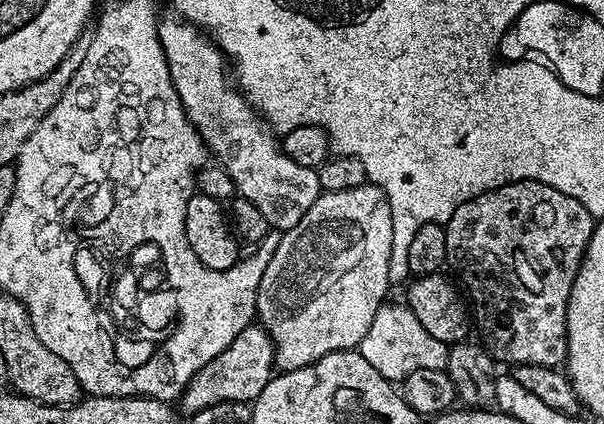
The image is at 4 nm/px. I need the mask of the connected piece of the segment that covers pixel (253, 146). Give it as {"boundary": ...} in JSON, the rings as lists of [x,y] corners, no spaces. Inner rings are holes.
{"boundary":[[[176,16],[173,17],[167,18],[166,21],[164,18],[158,24],[157,37],[161,41],[161,49],[169,64],[169,74],[173,80],[173,86],[179,95],[181,106],[185,108],[189,122],[200,133],[208,152],[210,154],[218,153],[222,157],[220,160],[223,162],[227,175],[231,175],[234,190],[244,200],[259,207],[263,219],[267,219],[270,227],[277,231],[295,227],[295,223],[299,223],[299,219],[303,219],[303,215],[307,215],[311,203],[315,203],[315,199],[323,192],[317,178],[317,170],[299,167],[299,163],[295,163],[295,159],[287,156],[282,142],[265,124],[265,118],[249,104],[249,98],[235,84],[230,66],[227,64],[226,54],[219,48],[217,42],[208,33],[198,29],[196,25],[191,25],[188,21],[178,19]]]}

